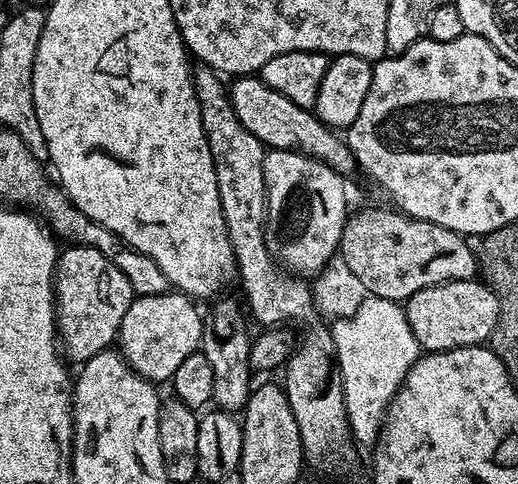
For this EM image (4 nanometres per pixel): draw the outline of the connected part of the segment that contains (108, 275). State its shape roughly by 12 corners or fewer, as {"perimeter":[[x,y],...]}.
{"perimeter":[[97,248],[59,253],[58,332],[83,362],[117,339],[130,298]]}

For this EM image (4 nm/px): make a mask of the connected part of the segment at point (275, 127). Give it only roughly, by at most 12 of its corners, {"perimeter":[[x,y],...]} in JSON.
{"perimeter":[[252,78],[231,83],[238,122],[265,149],[282,150],[284,132],[328,152],[337,173],[350,164],[336,156],[347,143]]}

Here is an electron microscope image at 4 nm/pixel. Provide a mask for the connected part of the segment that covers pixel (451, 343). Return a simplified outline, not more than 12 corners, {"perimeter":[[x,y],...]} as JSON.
{"perimeter":[[487,283],[418,290],[404,317],[425,353],[480,346],[500,307]]}

